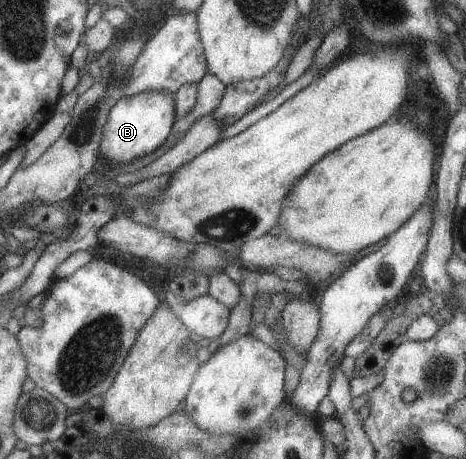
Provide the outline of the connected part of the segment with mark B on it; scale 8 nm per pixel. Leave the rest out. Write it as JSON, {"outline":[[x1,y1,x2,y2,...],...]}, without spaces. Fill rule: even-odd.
{"outline":[[143,91,128,97,119,97,109,109,98,146,98,154,106,162,120,169,123,165,153,152,166,142,175,124,172,95,159,91]]}

